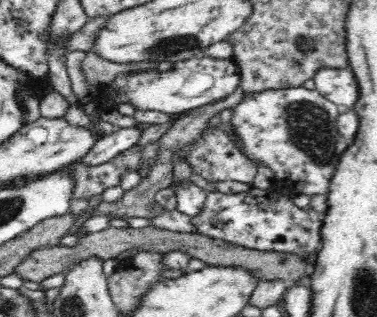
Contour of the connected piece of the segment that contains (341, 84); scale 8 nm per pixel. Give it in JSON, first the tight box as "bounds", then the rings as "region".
{"bounds":[314,69,360,110],"region":[[[350,69],[318,70],[314,75],[315,90],[342,110],[355,110],[360,100],[360,85]]]}

